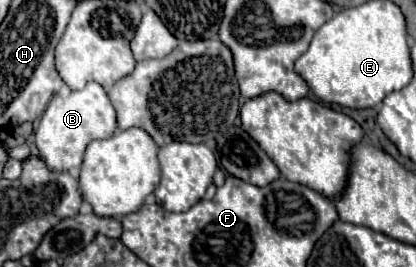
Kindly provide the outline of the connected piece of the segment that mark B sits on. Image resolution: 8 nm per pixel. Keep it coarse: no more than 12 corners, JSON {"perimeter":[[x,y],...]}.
{"perimeter":[[99,83],[55,95],[34,133],[49,169],[117,131]]}

